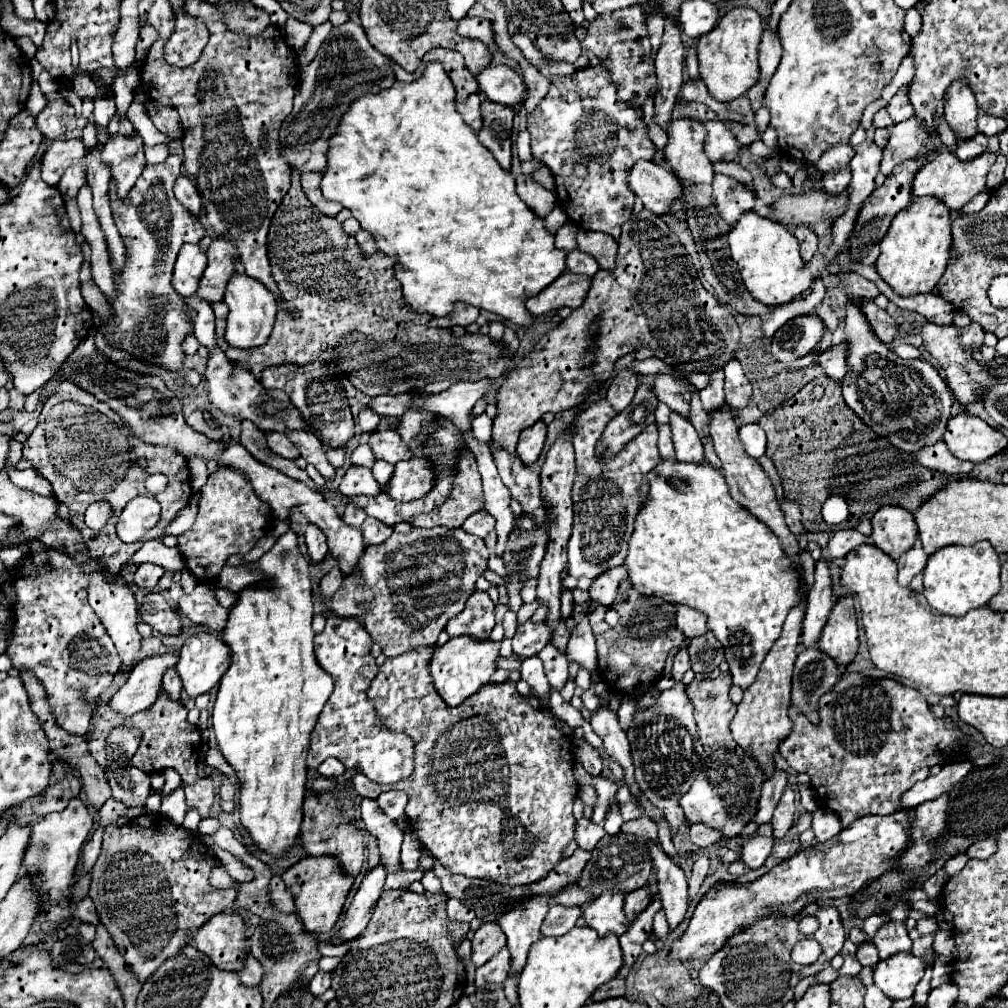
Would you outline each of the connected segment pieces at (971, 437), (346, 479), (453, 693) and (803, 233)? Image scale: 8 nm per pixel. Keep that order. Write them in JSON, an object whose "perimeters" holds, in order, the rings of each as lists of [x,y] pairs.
{"perimeters":[[[[959,413],[949,419],[943,441],[951,453],[963,461],[981,463],[1007,447],[1007,437],[989,427],[981,417]]],[[[351,465],[347,469],[347,473],[343,475],[343,481],[339,485],[339,491],[347,497],[355,497],[355,495],[379,495],[381,493],[381,487],[379,483],[375,481],[371,469],[367,467],[357,467],[357,465]]],[[[469,635],[451,637],[443,647],[437,647],[429,671],[435,681],[435,689],[443,697],[443,701],[449,707],[457,707],[467,697],[475,695],[483,685],[487,685],[497,671],[497,661],[501,657],[499,651],[501,643],[495,643],[491,639],[473,639]]],[[[797,227],[795,233],[793,233],[799,241],[799,247],[801,247],[801,255],[803,255],[803,261],[809,263],[813,253],[817,251],[817,235],[809,229],[809,227]]]]}

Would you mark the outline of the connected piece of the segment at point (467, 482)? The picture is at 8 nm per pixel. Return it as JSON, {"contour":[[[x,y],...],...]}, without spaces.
{"contour":[[[461,449],[455,461],[455,481],[451,495],[447,503],[439,505],[437,509],[421,514],[411,520],[413,527],[427,528],[439,527],[461,527],[465,519],[485,507],[483,499],[483,485],[481,485],[481,475],[477,471],[475,457],[469,449]]]}

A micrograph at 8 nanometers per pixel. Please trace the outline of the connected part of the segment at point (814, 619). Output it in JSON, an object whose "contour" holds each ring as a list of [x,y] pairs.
{"contour":[[[821,557],[815,567],[815,585],[807,593],[807,609],[803,621],[803,647],[817,645],[817,639],[827,623],[827,617],[833,609],[833,589],[831,589],[831,573],[827,561]]]}

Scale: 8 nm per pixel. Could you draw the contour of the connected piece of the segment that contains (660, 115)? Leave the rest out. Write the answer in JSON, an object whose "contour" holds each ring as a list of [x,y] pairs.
{"contour":[[[665,19],[665,35],[655,59],[659,93],[655,95],[655,123],[665,131],[671,125],[671,111],[679,99],[679,91],[683,85],[685,47],[679,39],[679,33],[679,27],[675,27],[671,19]]]}

